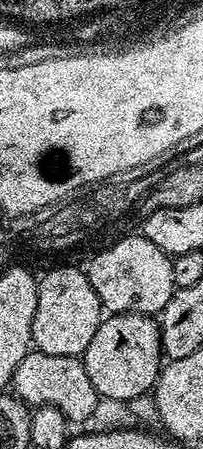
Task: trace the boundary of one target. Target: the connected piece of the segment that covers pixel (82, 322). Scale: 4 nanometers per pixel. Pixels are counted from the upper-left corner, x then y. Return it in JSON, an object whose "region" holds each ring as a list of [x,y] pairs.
{"region":[[[59,265],[49,270],[44,277],[38,278],[38,282],[37,311],[33,315],[31,332],[34,348],[45,355],[82,358],[105,316],[97,291],[93,291],[93,283],[89,283],[82,268],[74,269],[71,265]]]}

